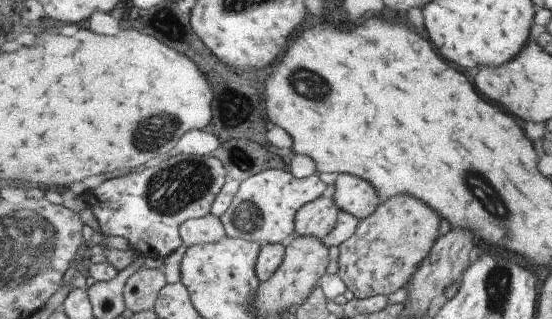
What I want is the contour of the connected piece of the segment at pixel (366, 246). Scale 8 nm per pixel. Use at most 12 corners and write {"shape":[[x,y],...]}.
{"shape":[[412,196],[381,202],[338,246],[356,299],[406,288],[440,236]]}

